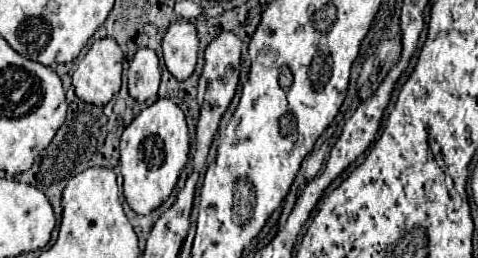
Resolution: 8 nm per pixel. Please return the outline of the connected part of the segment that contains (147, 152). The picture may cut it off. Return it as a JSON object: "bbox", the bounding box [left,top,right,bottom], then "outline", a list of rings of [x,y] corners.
{"bbox":[119,99,189,215],"outline":[[[157,99],[125,127],[119,149],[125,201],[135,213],[147,215],[171,195],[181,175],[181,169],[189,159],[189,133],[185,113],[179,109],[175,101]]]}

